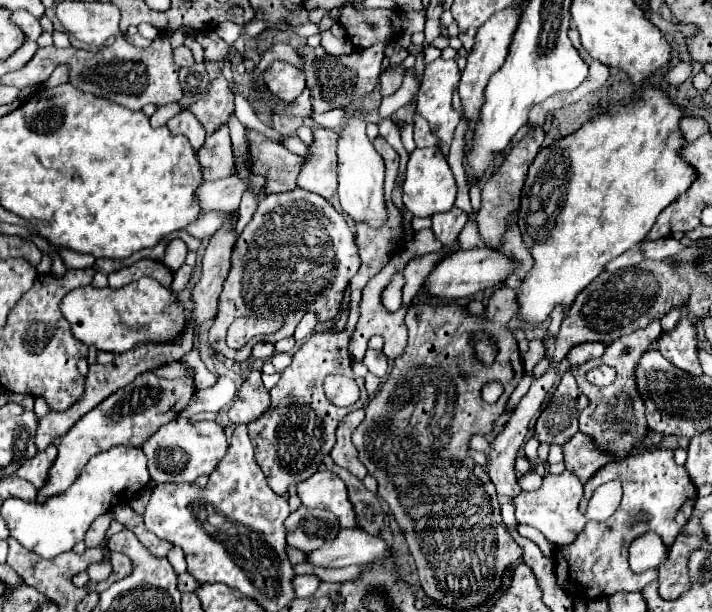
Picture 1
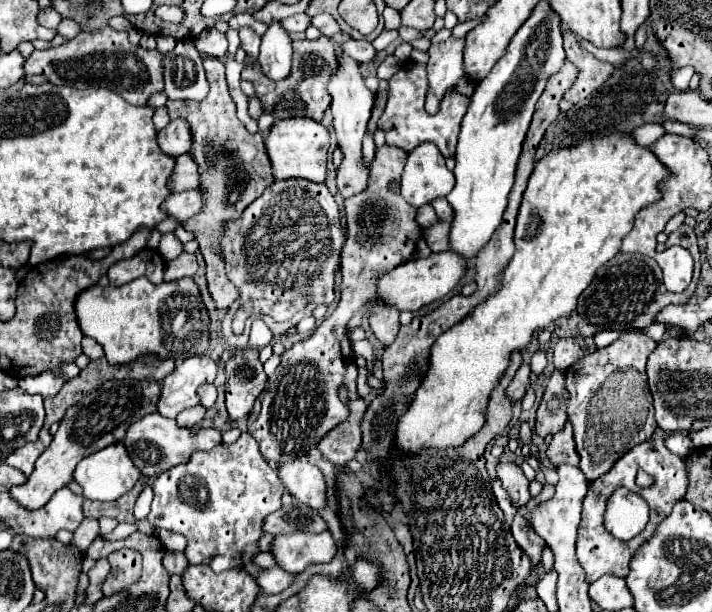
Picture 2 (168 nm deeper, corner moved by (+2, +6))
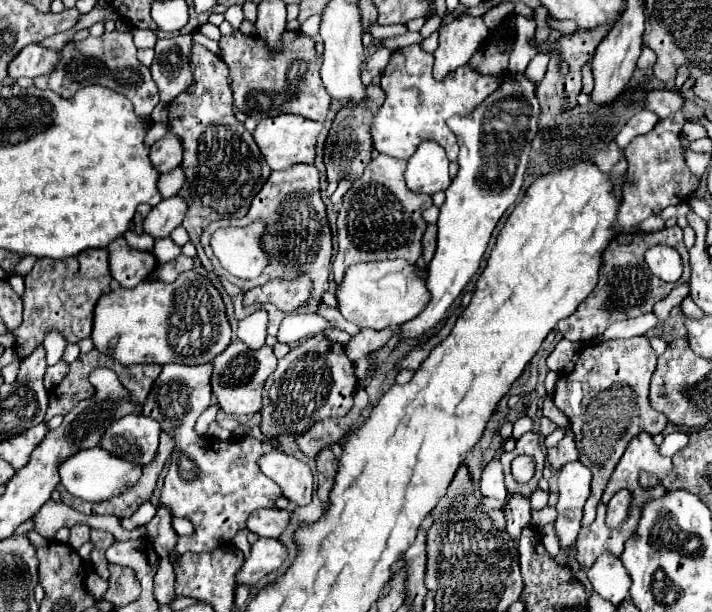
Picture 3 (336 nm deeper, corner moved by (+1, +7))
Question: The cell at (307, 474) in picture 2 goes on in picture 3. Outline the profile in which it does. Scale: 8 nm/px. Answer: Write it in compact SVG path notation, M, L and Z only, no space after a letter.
M271 450L259 458L259 468L281 488L289 502L297 506L307 506L311 502L313 474L307 464L281 450Z

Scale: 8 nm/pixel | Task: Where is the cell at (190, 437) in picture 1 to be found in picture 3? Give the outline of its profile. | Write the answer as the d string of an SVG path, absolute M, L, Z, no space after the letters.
M127 414L107 428L99 446L121 460L145 466L155 458L157 444L159 422L143 414Z

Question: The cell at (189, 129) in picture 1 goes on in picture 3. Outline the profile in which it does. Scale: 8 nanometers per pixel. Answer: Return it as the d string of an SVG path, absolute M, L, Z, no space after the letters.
M167 132L165 138L161 138L151 146L149 158L153 168L159 170L159 174L165 174L181 164L181 152L183 146L179 144L179 138L173 132Z

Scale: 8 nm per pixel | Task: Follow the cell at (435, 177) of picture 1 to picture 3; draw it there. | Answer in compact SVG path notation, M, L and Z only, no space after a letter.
M423 142L407 160L405 182L409 190L417 194L435 194L439 190L447 190L451 184L447 166L449 160L445 156L445 150L435 142Z

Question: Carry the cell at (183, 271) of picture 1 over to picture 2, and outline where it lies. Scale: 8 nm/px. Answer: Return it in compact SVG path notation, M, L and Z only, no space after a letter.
M182 253L180 257L166 261L164 281L178 281L182 277L192 277L198 271L198 261L190 253Z

